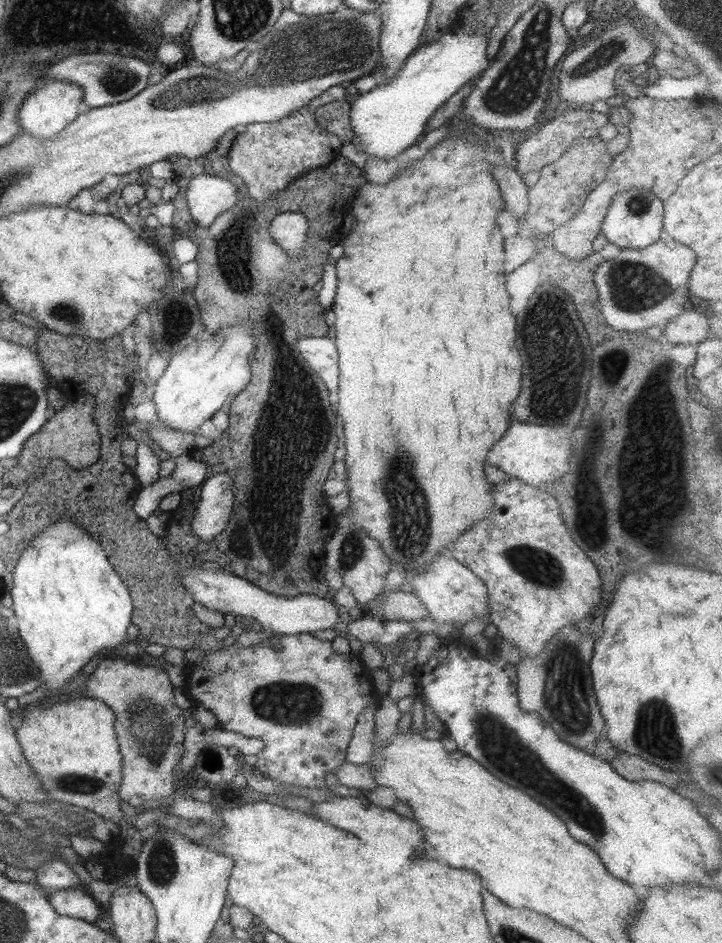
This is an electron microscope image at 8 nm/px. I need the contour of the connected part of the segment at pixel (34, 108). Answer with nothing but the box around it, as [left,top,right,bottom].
[18,80,83,138]

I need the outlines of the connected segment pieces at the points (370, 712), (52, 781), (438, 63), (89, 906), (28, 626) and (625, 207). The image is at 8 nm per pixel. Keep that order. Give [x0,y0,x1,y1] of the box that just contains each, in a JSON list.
[[345,701,377,765],[16,696,142,848],[349,7,497,160],[47,888,100,924],[10,522,132,695],[600,188,664,249]]

